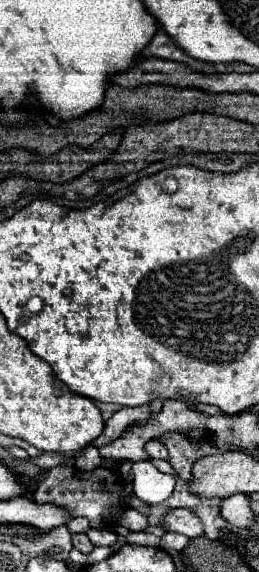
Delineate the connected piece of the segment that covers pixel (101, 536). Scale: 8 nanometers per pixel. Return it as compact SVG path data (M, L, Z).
M88 531L86 533L90 537L90 541L98 547L110 547L116 543L116 533L110 533L110 531Z

